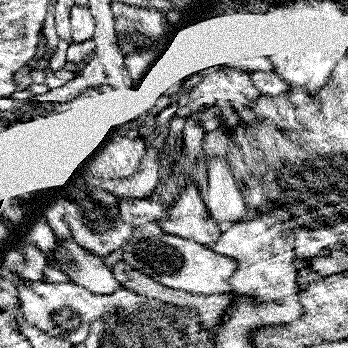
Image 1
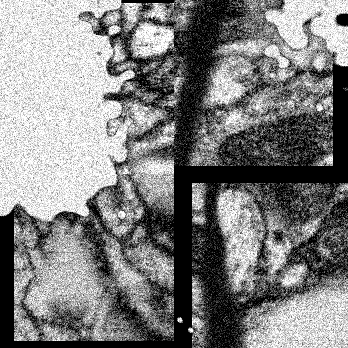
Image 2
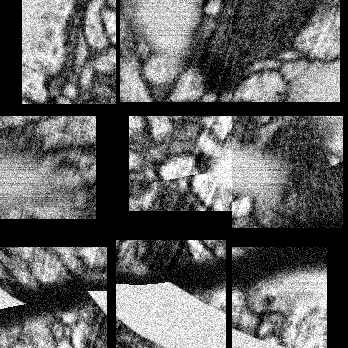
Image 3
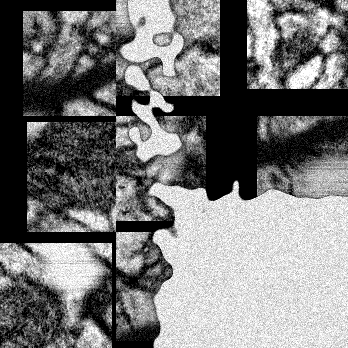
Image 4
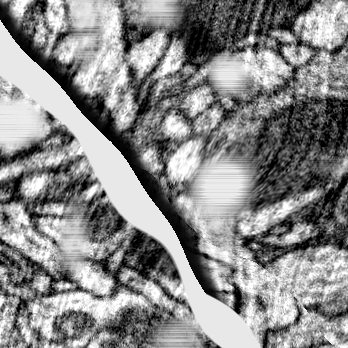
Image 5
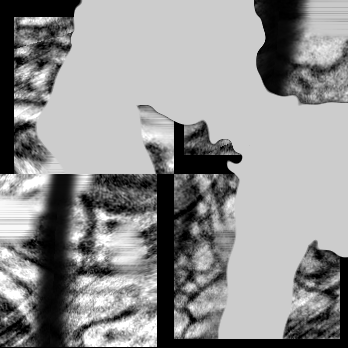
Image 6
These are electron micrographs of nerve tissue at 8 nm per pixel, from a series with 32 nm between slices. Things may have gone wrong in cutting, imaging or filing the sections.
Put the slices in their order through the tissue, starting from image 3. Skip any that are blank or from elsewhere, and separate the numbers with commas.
3, 5, 1, 4, 2, 6

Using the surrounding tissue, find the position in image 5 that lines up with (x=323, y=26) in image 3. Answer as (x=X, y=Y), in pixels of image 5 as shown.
(x=324, y=10)

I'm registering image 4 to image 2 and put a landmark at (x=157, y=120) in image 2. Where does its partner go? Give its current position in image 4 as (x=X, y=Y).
(x=37, y=69)

